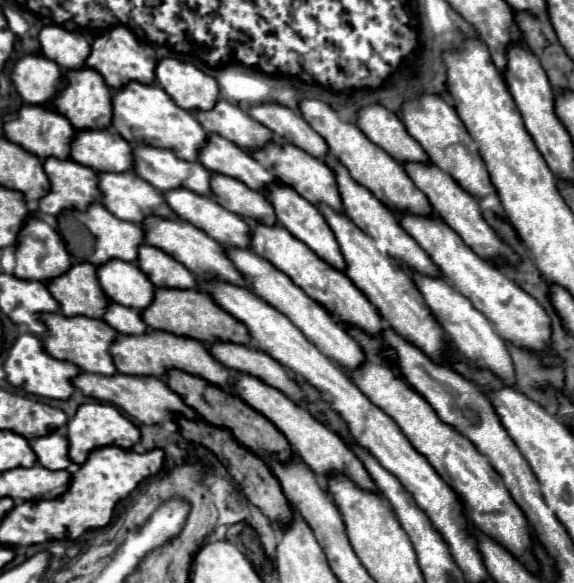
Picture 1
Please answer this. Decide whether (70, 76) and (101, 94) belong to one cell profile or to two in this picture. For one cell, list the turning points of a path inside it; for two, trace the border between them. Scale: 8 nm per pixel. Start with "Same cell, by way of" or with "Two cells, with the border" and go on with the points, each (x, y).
Same cell, by way of (97, 81)

